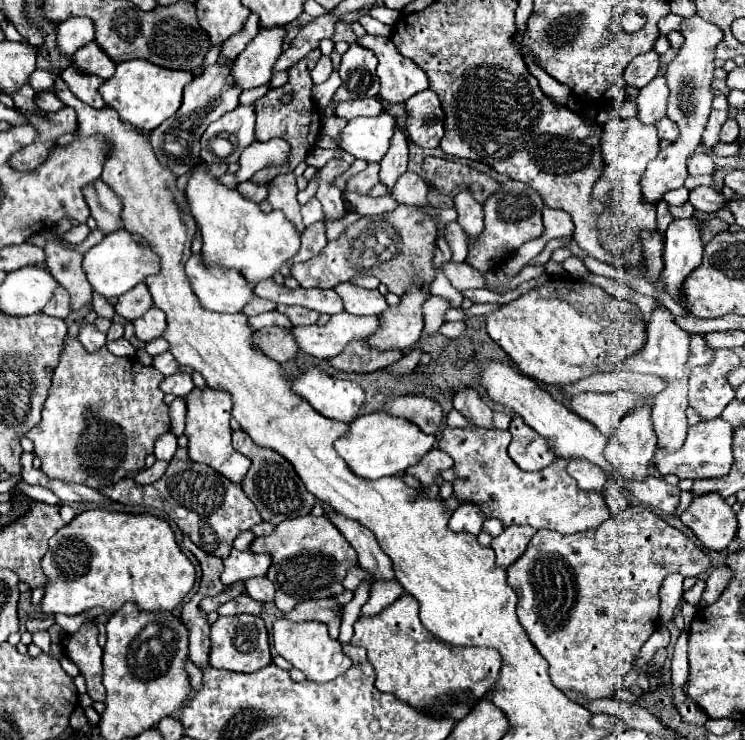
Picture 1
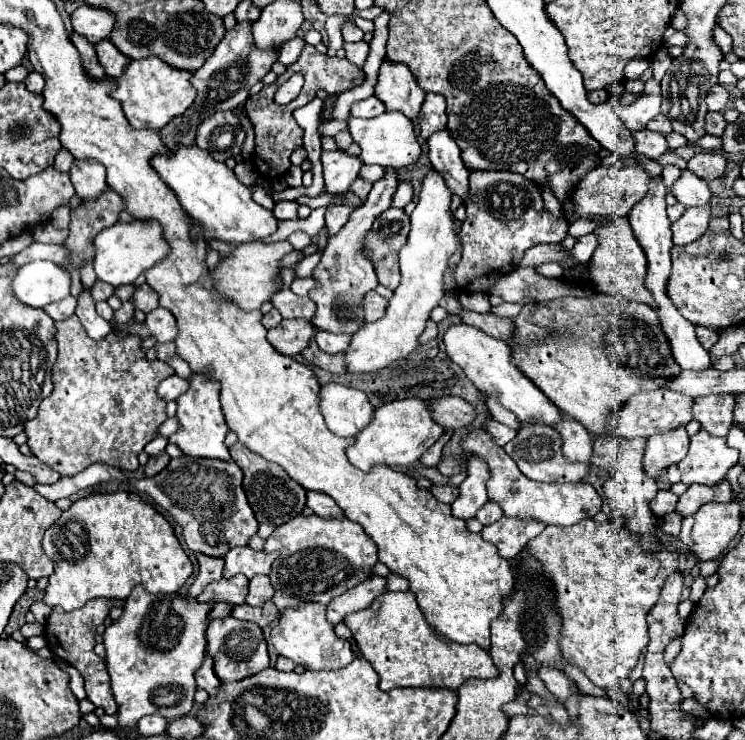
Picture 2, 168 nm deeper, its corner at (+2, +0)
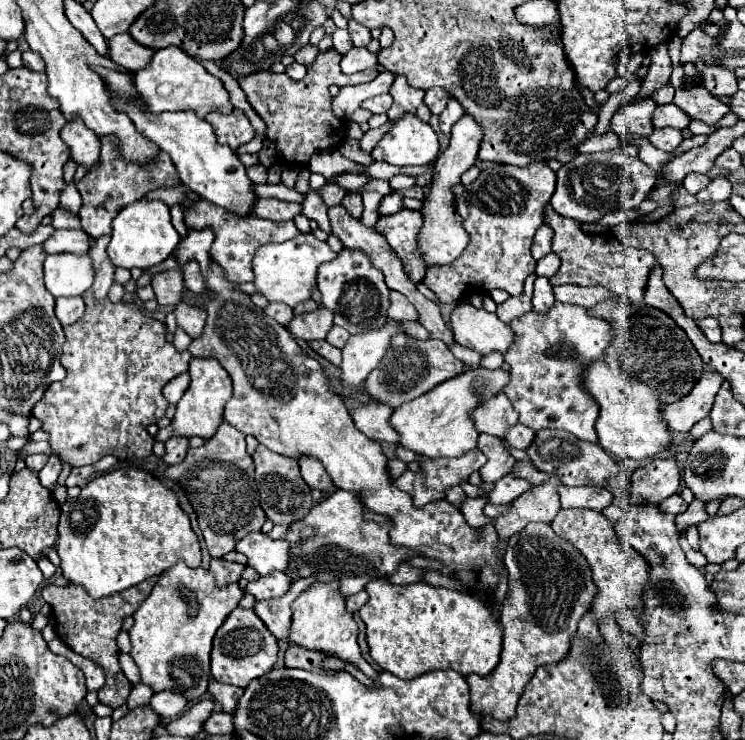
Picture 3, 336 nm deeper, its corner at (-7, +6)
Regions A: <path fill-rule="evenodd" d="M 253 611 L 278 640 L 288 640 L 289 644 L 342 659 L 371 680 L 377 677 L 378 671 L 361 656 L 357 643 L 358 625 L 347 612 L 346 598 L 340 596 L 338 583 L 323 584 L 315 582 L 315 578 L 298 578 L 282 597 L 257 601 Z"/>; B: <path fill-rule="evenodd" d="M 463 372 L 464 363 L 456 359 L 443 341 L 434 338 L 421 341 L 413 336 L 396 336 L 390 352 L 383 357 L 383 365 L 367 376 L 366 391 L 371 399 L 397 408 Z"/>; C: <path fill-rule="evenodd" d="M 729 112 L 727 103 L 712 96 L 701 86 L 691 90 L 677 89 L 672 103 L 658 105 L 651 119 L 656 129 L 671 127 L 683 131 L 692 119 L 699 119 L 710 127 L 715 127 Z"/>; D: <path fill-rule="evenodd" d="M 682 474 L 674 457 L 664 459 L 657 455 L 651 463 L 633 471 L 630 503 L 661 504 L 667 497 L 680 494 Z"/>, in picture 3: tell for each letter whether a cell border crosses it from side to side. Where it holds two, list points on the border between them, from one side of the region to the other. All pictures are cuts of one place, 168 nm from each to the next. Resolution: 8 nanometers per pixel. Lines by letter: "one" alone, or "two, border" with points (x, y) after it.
A: two, border (314, 582), (303, 590), (290, 605), (291, 620), (287, 629), (288, 639)
B: one
C: two, border (672, 103), (676, 104), (691, 119)
D: one

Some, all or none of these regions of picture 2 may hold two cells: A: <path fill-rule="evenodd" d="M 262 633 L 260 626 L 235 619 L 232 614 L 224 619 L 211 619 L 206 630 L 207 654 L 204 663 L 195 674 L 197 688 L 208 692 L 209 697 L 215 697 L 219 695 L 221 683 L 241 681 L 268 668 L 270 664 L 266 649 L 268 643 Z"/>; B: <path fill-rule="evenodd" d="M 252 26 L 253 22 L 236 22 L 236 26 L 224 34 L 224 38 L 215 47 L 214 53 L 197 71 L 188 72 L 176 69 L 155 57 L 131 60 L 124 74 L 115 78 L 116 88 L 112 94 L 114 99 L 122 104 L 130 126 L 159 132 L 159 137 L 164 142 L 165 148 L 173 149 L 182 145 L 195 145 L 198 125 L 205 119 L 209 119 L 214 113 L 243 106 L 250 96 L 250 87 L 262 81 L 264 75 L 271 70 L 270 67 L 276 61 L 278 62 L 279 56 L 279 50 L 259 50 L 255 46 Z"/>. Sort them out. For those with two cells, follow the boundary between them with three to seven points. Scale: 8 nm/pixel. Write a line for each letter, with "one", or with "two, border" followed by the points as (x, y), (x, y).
A: two, border (208, 653), (212, 661), (213, 672), (221, 682)
B: two, border (193, 72), (189, 79), (196, 91), (192, 104), (159, 132)

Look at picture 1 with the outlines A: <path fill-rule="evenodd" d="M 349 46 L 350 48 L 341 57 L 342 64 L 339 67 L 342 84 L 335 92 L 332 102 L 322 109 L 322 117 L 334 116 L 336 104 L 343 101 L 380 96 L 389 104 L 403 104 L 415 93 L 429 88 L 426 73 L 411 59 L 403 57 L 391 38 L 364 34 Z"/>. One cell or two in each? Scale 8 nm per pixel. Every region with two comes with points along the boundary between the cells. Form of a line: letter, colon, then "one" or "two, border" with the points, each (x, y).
A: two, border (355, 43), (367, 48), (377, 58), (376, 73), (379, 83), (379, 95)

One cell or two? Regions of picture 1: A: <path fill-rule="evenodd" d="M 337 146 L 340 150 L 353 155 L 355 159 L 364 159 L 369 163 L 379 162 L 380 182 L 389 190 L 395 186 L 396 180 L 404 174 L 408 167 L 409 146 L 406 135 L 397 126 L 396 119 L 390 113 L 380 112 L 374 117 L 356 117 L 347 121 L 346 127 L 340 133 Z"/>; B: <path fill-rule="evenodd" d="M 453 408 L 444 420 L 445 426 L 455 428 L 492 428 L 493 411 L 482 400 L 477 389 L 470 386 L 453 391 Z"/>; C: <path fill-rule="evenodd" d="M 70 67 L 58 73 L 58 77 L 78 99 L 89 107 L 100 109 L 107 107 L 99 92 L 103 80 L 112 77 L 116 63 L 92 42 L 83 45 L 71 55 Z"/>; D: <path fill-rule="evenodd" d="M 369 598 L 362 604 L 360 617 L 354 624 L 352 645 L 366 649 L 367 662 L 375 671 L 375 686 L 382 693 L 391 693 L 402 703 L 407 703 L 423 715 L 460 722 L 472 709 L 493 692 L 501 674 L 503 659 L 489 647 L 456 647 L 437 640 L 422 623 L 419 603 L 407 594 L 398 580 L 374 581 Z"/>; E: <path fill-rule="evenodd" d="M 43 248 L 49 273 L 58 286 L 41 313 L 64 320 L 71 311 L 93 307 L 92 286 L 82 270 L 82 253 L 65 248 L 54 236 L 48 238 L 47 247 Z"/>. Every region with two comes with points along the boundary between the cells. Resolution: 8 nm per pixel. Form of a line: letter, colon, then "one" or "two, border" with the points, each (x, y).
A: two, border (396, 125), (388, 142), (387, 150), (379, 162)
B: two, border (453, 408), (459, 410), (475, 425)
C: two, border (72, 64), (77, 70), (86, 74), (94, 74), (102, 80)
D: two, border (405, 593), (376, 614), (360, 617)
E: two, border (58, 284), (69, 295), (69, 307), (71, 310)

